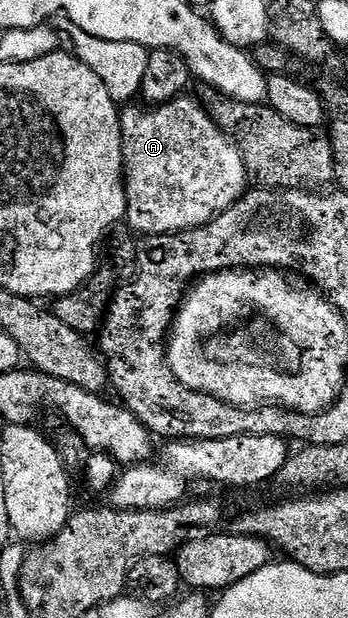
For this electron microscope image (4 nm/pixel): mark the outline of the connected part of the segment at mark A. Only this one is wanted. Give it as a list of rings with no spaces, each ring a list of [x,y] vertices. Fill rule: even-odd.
[[[188,96],[175,97],[163,105],[144,107],[148,109],[128,107],[120,114],[124,190],[128,204],[126,225],[133,234],[167,237],[184,233],[187,229],[196,229],[214,220],[219,213],[226,212],[249,188],[250,178],[236,142],[218,128],[208,110],[195,96]]]

